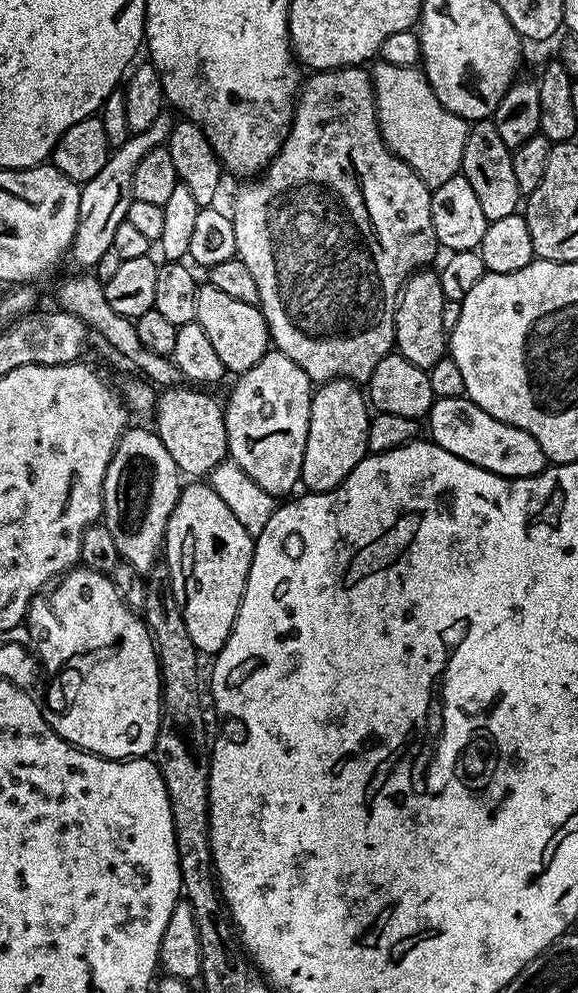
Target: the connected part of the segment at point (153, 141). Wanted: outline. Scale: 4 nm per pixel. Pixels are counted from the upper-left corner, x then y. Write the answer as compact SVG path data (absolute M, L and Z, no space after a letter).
M165 110L146 126L146 130L132 132L122 142L122 146L112 148L108 154L106 166L94 174L83 184L80 190L80 201L78 202L78 226L72 239L70 249L71 259L76 259L81 264L81 269L91 269L102 258L102 254L112 251L114 233L122 222L128 219L128 207L132 205L132 179L142 162L142 158L150 150L163 148L168 143L168 135L172 132L174 116L171 111Z

